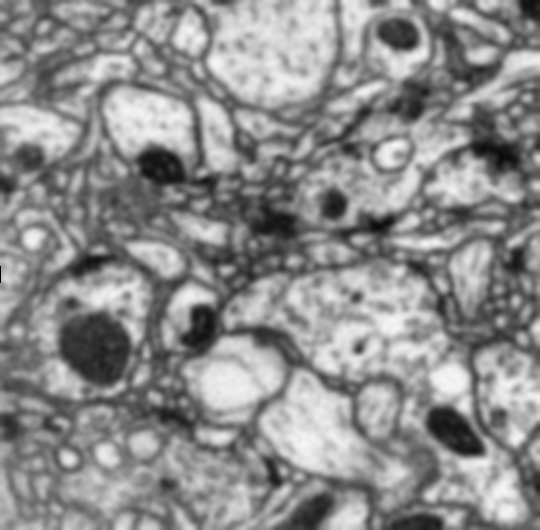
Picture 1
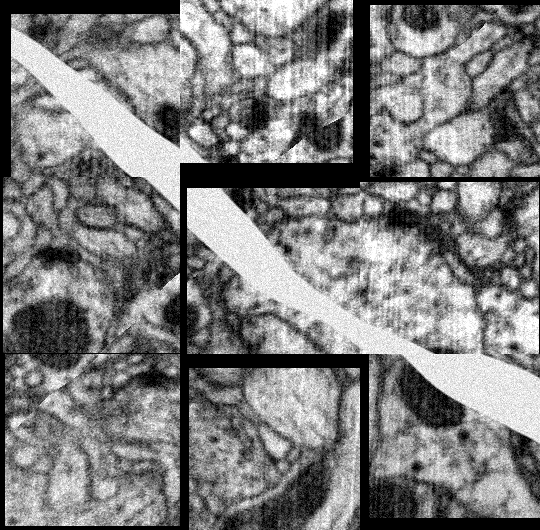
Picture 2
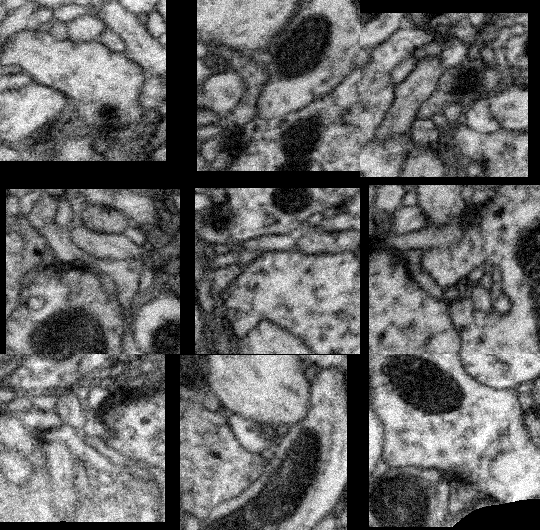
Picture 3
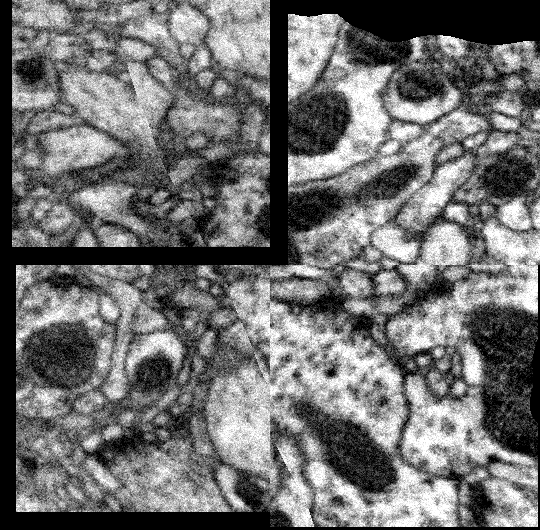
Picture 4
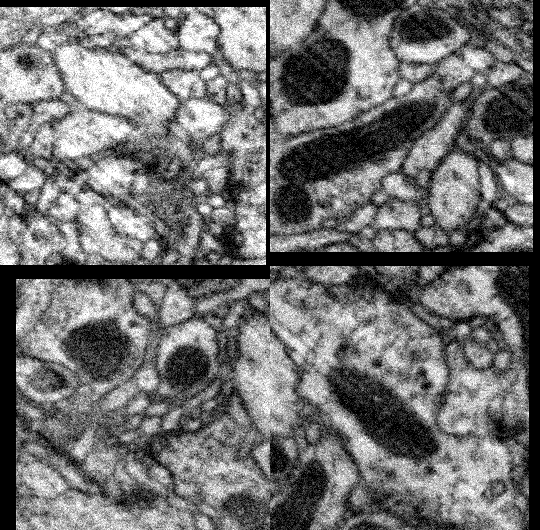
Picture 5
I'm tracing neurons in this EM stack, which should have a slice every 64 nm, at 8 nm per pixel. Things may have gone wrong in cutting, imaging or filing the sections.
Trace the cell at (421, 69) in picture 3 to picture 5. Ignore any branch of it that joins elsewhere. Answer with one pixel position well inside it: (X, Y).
(425, 158)

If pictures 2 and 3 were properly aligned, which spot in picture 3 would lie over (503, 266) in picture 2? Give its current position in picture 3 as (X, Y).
(471, 282)

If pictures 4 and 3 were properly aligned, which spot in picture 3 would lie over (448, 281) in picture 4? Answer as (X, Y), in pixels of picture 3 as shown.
(473, 204)

